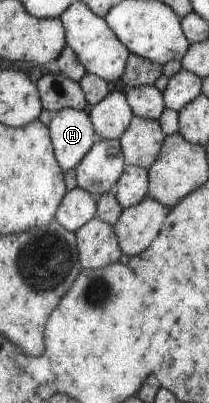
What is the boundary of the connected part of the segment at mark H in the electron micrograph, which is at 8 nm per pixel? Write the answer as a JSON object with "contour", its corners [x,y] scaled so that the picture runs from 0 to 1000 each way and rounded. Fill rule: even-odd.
{"contour":[[[292,270],[230,315],[268,400],[301,424],[354,419],[478,345],[402,273]]]}

